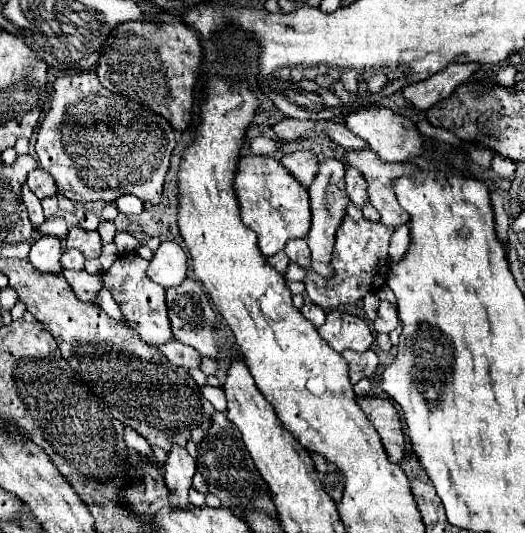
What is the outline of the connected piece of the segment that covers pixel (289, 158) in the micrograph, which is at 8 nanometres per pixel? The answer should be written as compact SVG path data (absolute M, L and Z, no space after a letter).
M295 151L295 153L287 153L283 155L281 163L293 173L293 177L303 183L305 187L309 187L317 175L319 169L319 159L315 153L311 151Z

